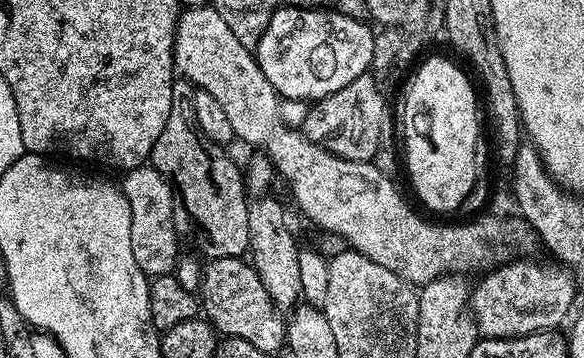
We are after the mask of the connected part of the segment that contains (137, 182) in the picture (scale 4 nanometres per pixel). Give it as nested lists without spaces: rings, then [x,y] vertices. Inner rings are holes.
[[[150,165],[135,167],[122,176],[119,183],[130,207],[130,249],[138,267],[148,275],[170,274],[178,264],[177,237],[173,229],[174,188],[158,170]]]

